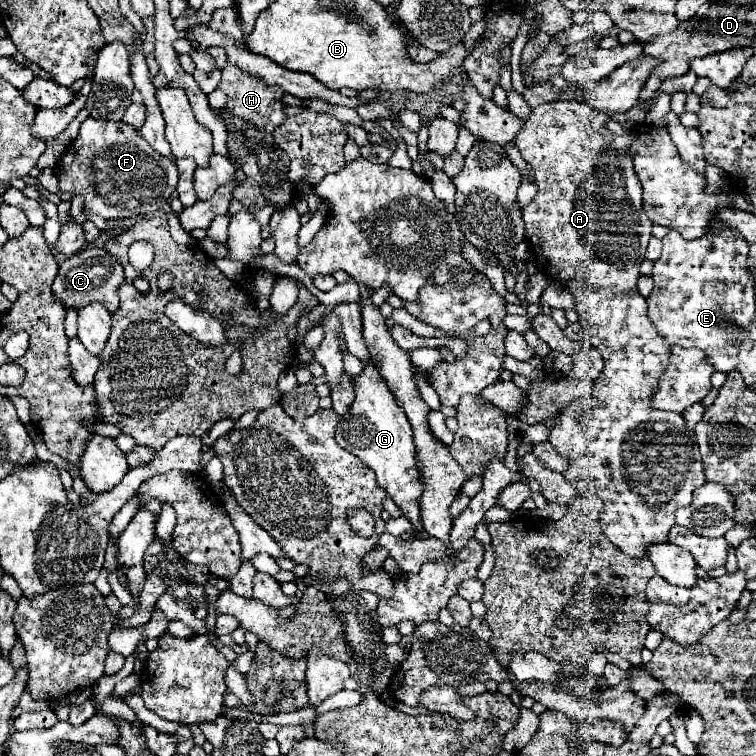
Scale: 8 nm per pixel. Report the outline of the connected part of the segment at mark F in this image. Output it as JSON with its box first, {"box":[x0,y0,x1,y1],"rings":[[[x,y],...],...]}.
{"box":[58,117,178,221],"rings":[[[88,117],[80,125],[80,133],[72,143],[74,157],[66,163],[66,169],[58,169],[60,175],[60,191],[62,193],[72,193],[72,195],[82,195],[84,199],[84,213],[88,217],[98,215],[106,221],[120,221],[120,219],[130,219],[130,217],[148,217],[156,215],[162,205],[170,199],[172,191],[176,189],[178,183],[178,169],[172,159],[166,159],[158,155],[132,127],[126,123],[118,121],[98,121]]]}

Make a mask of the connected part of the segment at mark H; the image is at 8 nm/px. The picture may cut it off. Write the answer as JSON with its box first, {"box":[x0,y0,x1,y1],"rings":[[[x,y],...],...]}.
{"box":[220,63,286,133],"rings":[[[226,63],[226,67],[222,69],[222,81],[220,81],[220,89],[228,95],[228,103],[226,103],[226,111],[244,121],[244,123],[252,123],[256,129],[260,131],[268,131],[274,133],[276,127],[280,127],[280,123],[284,123],[286,119],[286,111],[284,111],[284,103],[282,97],[286,95],[282,91],[282,87],[272,87],[268,83],[264,83],[264,79],[256,79],[254,75],[244,73],[240,67]]]}

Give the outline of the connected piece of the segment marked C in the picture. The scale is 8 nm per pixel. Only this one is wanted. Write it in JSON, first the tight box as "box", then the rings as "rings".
{"box":[52,247,124,313],"rings":[[[88,247],[88,249],[80,251],[78,255],[72,255],[70,259],[66,259],[60,265],[52,289],[66,307],[78,309],[92,301],[102,301],[114,313],[120,307],[116,289],[122,283],[124,283],[124,269],[120,267],[118,259],[112,259],[112,255],[108,255],[108,251],[104,251],[102,247]]]}

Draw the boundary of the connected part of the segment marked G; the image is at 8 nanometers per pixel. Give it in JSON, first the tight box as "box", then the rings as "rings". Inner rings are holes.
{"box":[336,365,422,531],"rings":[[[364,365],[364,371],[360,375],[354,375],[354,393],[356,399],[352,407],[340,417],[340,425],[336,427],[336,441],[340,447],[356,455],[370,469],[374,469],[378,483],[386,489],[386,493],[394,499],[402,513],[412,521],[414,529],[420,531],[422,521],[418,499],[422,483],[418,481],[420,475],[416,467],[412,427],[374,365]]]}

